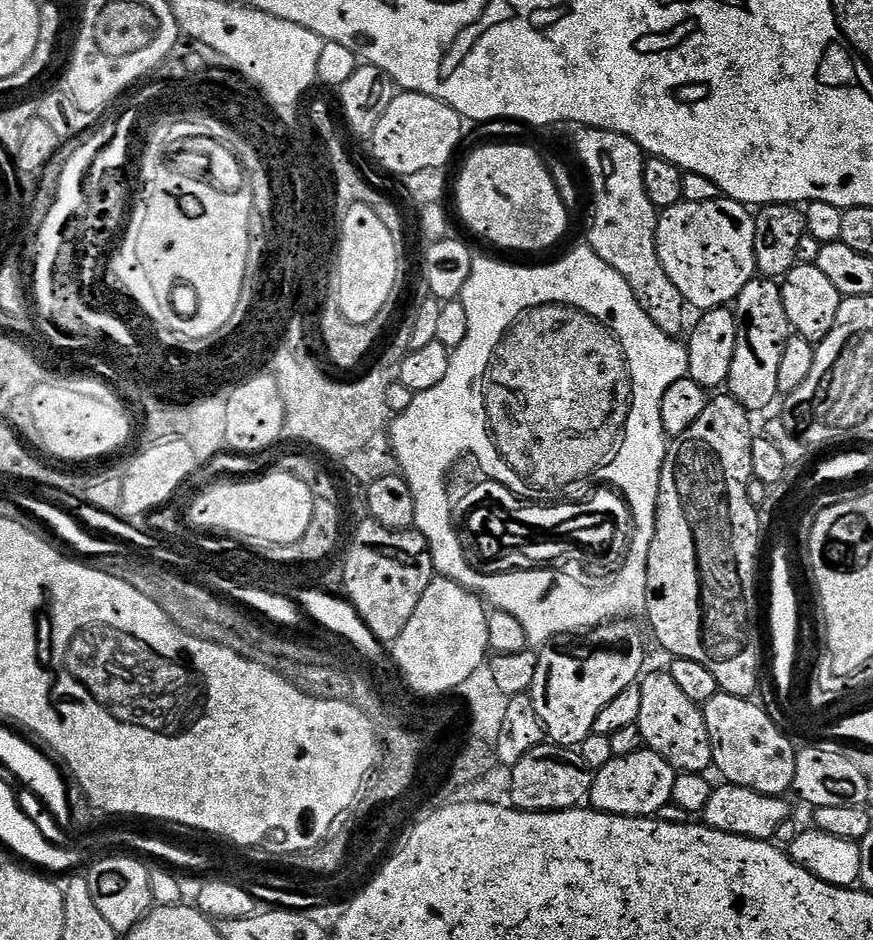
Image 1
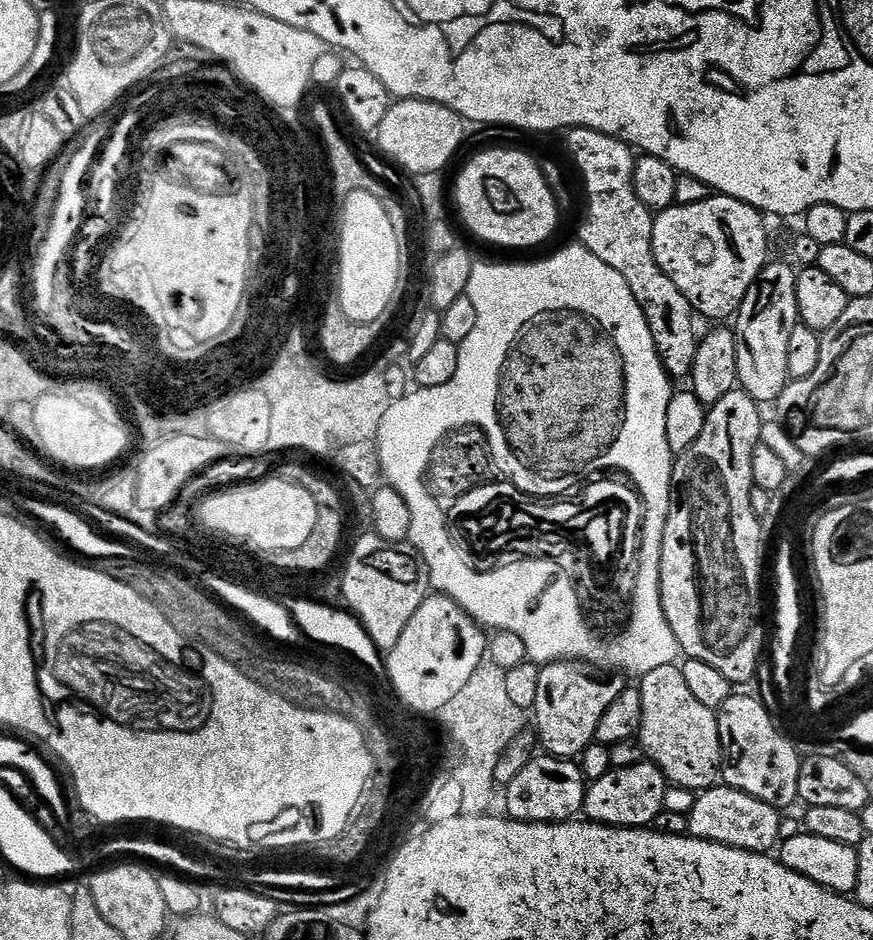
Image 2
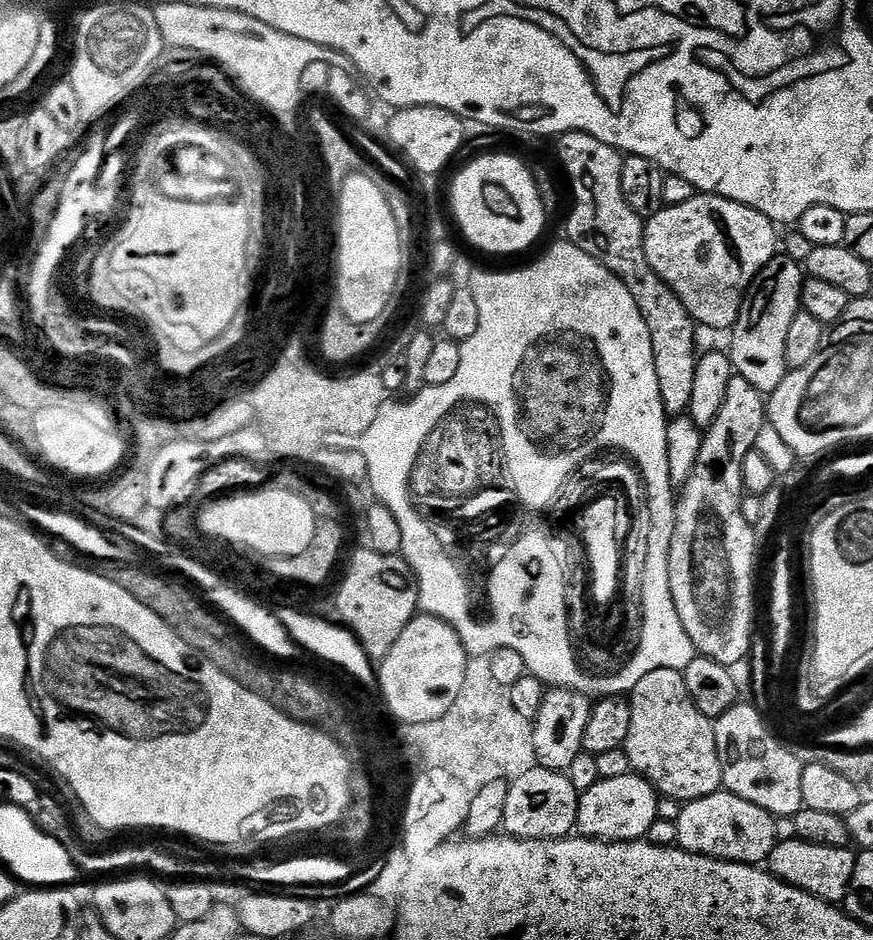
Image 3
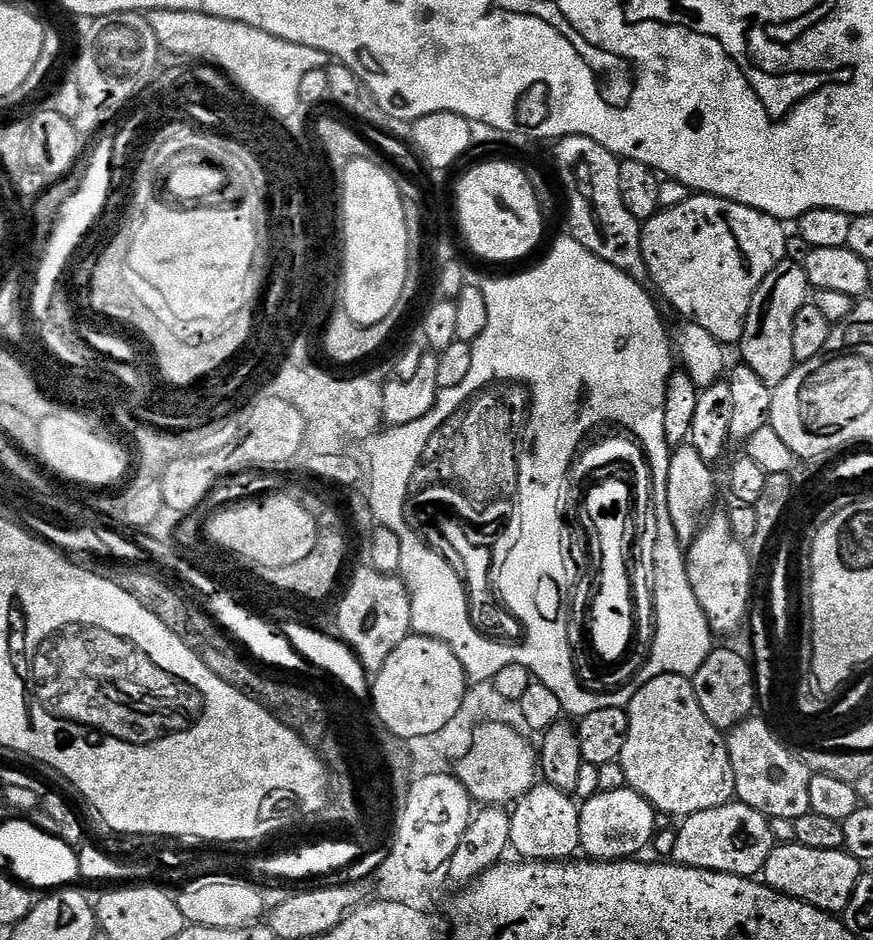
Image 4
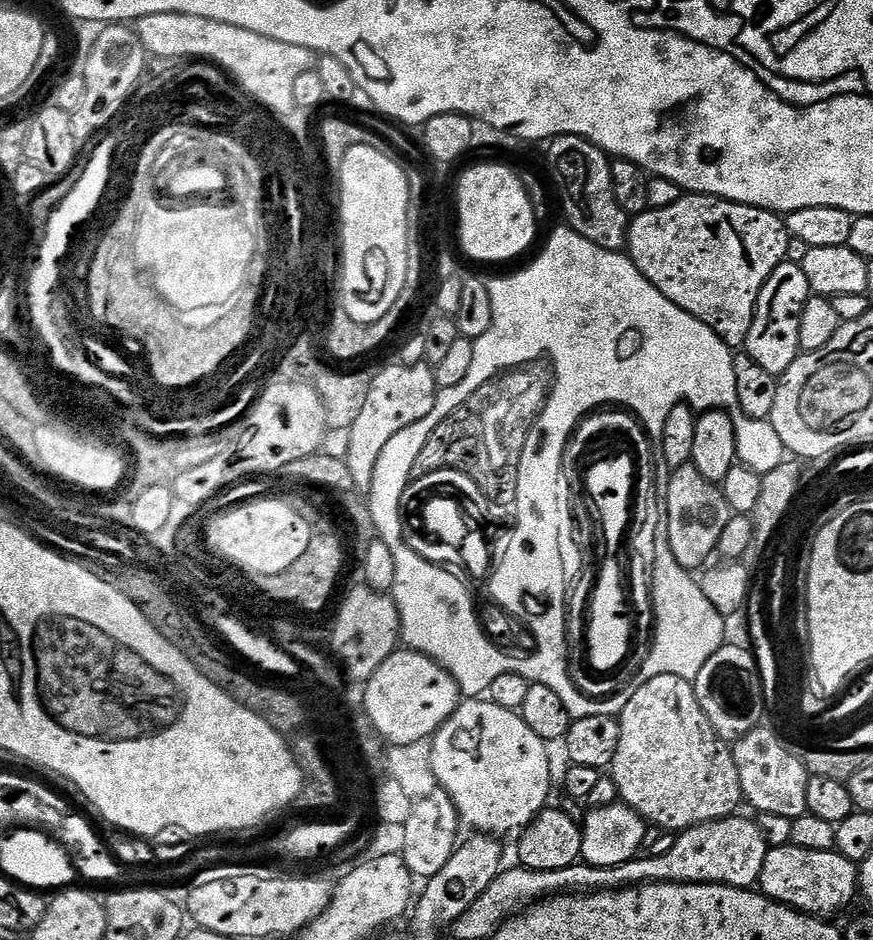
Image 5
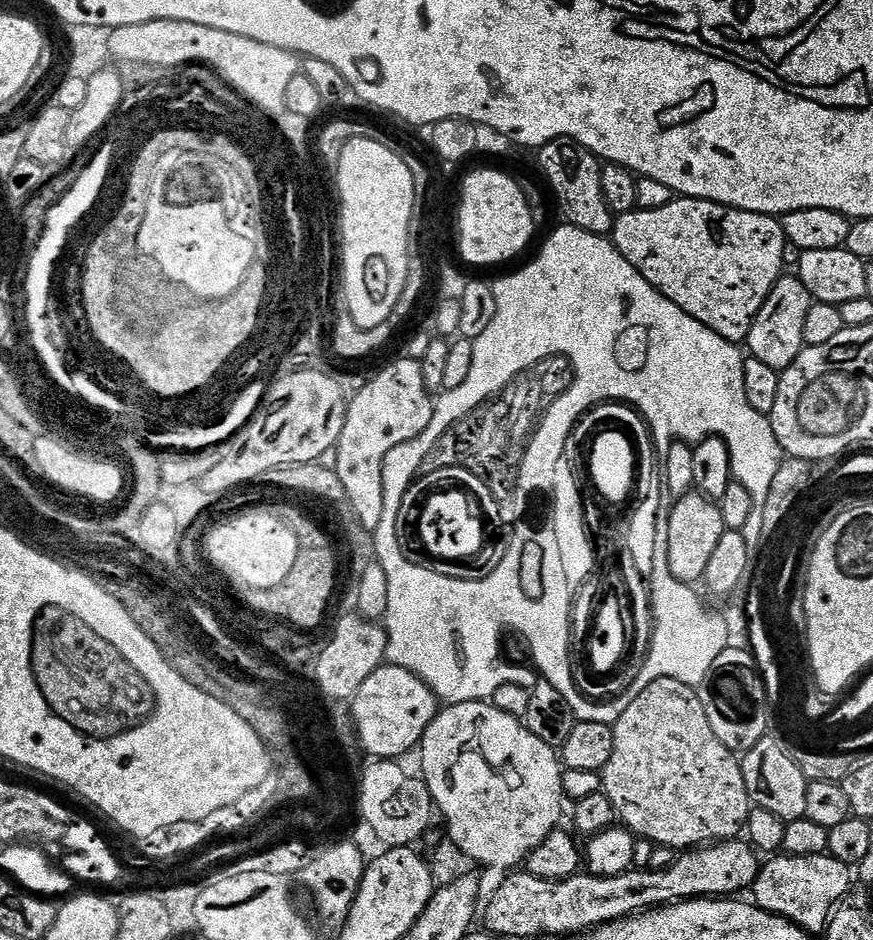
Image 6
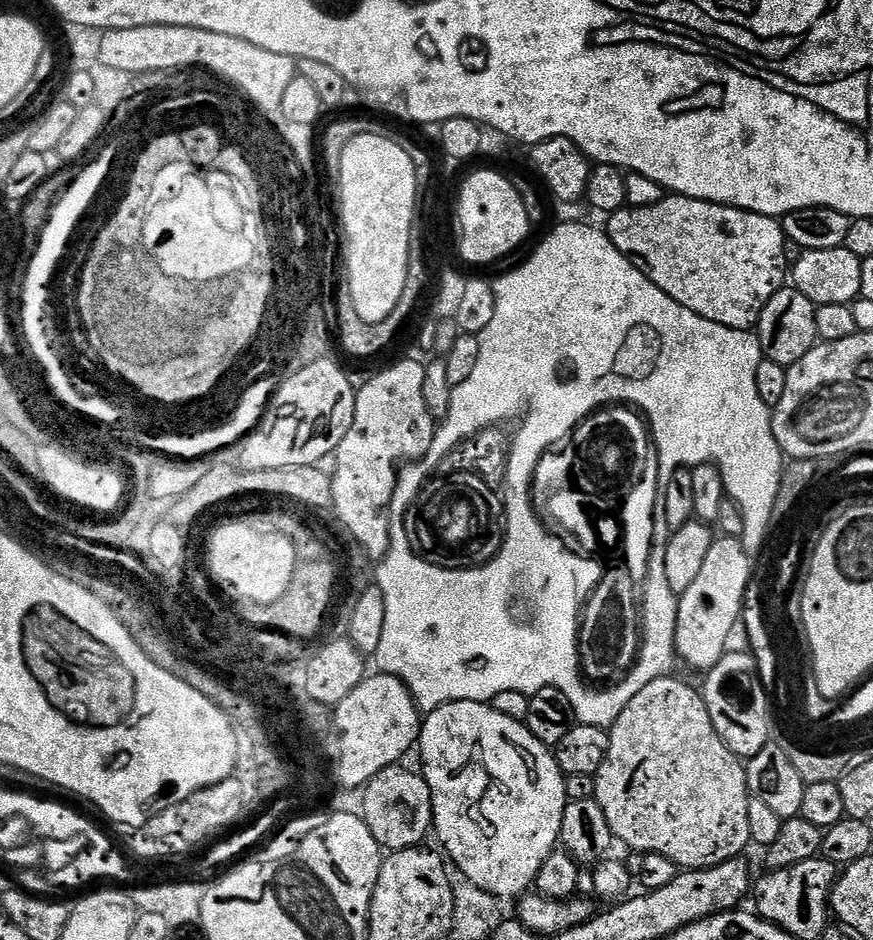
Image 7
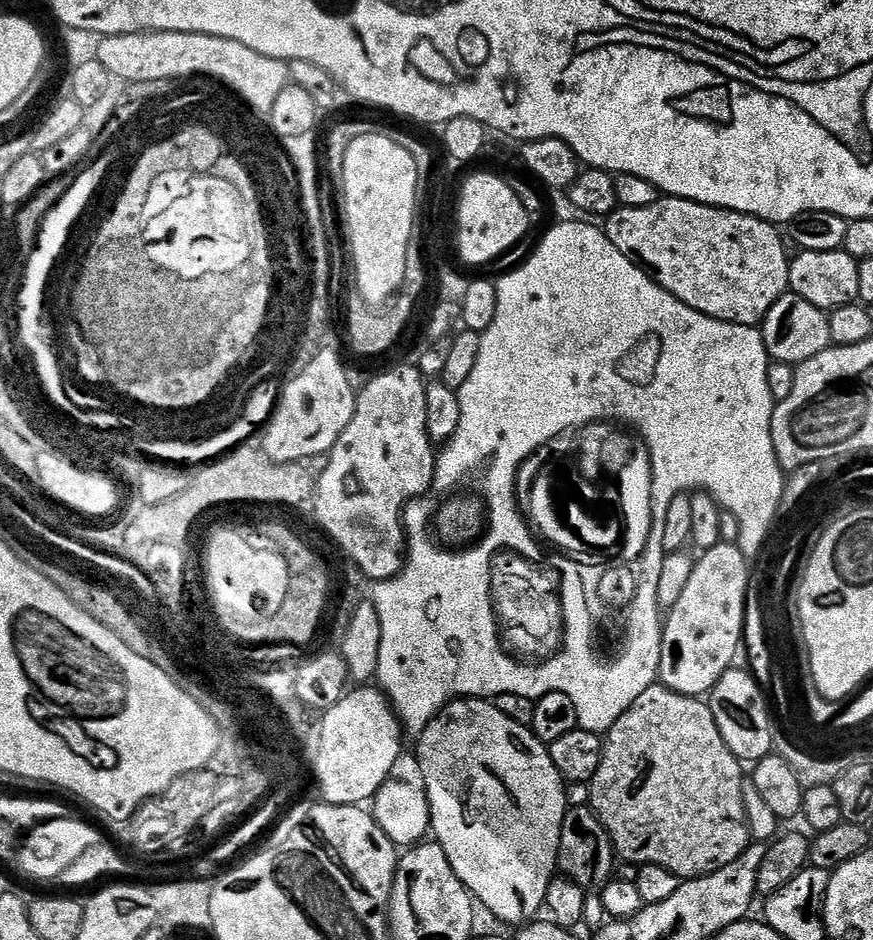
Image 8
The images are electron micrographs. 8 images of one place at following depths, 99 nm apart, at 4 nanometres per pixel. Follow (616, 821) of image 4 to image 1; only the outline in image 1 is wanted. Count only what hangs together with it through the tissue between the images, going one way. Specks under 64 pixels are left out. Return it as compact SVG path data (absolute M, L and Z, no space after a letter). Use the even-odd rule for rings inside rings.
M645 746L634 754L613 756L606 766L595 769L592 789L588 791L591 807L615 816L655 817L662 806L672 803L672 791L678 773L662 754Z

